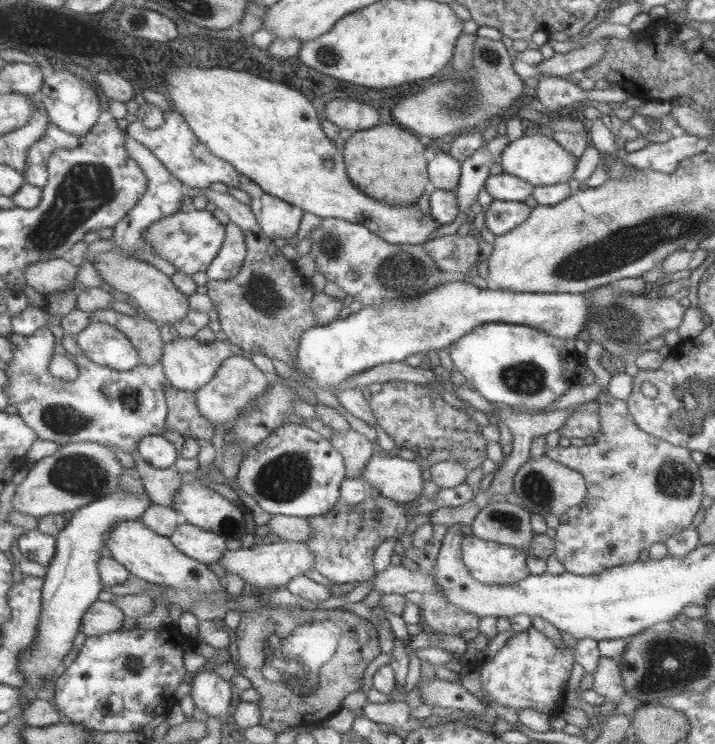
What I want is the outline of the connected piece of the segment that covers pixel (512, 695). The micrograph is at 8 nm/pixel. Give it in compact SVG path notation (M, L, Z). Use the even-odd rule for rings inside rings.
M530 626L525 631L514 633L487 663L474 661L469 664L469 668L479 673L481 692L487 700L515 709L532 708L550 717L553 710L557 708L559 700L563 700L567 686L565 681L570 677L573 663L573 650L567 647L564 650L558 650L548 638L545 638L544 634Z

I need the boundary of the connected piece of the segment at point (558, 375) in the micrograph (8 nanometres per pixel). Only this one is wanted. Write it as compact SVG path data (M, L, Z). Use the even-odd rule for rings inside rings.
M487 322L472 329L449 345L448 349L452 366L464 376L466 385L475 389L489 403L501 403L509 408L521 405L541 412L545 406L557 401L557 398L561 398L577 382L575 366L583 363L583 356L575 351L573 344L574 339L555 338L531 326Z

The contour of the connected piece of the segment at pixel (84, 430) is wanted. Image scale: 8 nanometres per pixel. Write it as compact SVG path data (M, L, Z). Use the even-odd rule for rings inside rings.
M39 330L37 334L34 336L22 336L19 334L11 333L9 336L11 342L13 343L13 350L15 351L13 360L8 362L8 367L6 368L6 373L8 376L9 386L4 388L5 393L7 393L7 397L9 397L9 405L15 407L18 410L18 414L23 417L23 420L29 425L33 427L33 430L38 434L38 437L43 440L51 440L60 445L66 445L72 442L87 442L93 441L98 442L99 444L105 446L116 446L120 448L124 452L134 452L136 448L140 445L140 442L145 438L145 436L149 434L159 434L163 435L164 430L168 428L167 419L169 408L167 405L167 396L166 391L163 391L163 386L168 385L167 375L164 371L164 366L161 362L155 364L155 366L147 366L147 365L137 365L134 366L131 370L128 371L118 371L113 370L110 366L101 366L96 362L93 362L87 354L83 355L83 372L81 372L81 376L77 377L74 381L62 381L61 379L57 379L49 373L49 362L51 362L51 358L53 358L53 354L55 354L55 334L51 332L51 330Z

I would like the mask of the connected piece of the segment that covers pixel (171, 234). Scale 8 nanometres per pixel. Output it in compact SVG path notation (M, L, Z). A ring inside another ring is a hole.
M191 209L170 214L154 222L144 232L144 239L151 244L150 251L159 255L161 260L168 261L177 271L187 275L197 272L206 273L211 264L218 258L226 241L226 224L221 224L213 211Z

